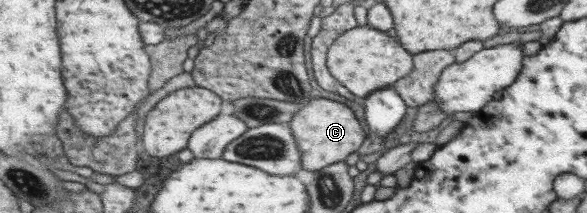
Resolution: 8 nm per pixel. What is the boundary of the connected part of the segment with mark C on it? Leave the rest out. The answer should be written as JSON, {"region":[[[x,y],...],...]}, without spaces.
{"region":[[[313,99],[305,107],[299,108],[288,123],[297,149],[301,154],[300,167],[307,171],[319,171],[332,163],[345,161],[345,157],[363,143],[365,131],[353,111],[331,99]]]}

